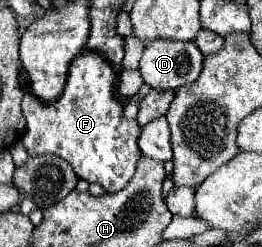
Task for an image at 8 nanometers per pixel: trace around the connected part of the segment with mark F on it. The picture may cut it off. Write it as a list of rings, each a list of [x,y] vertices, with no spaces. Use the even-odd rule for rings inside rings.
[[[84,50],[70,66],[68,82],[62,96],[52,102],[40,102],[26,94],[22,112],[26,118],[26,134],[22,144],[30,156],[54,154],[68,160],[76,174],[86,182],[100,184],[106,192],[120,190],[132,178],[136,162],[142,156],[138,146],[140,126],[136,120],[122,120],[122,102],[116,96],[116,70],[92,50]]]

